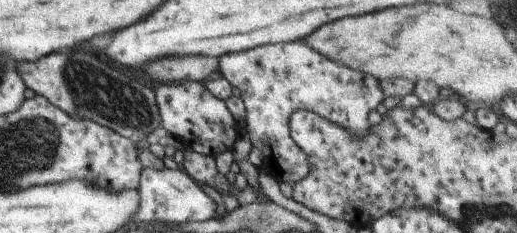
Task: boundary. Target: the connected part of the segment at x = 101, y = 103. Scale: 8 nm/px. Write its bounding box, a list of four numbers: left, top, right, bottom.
[18,49,160,143]

